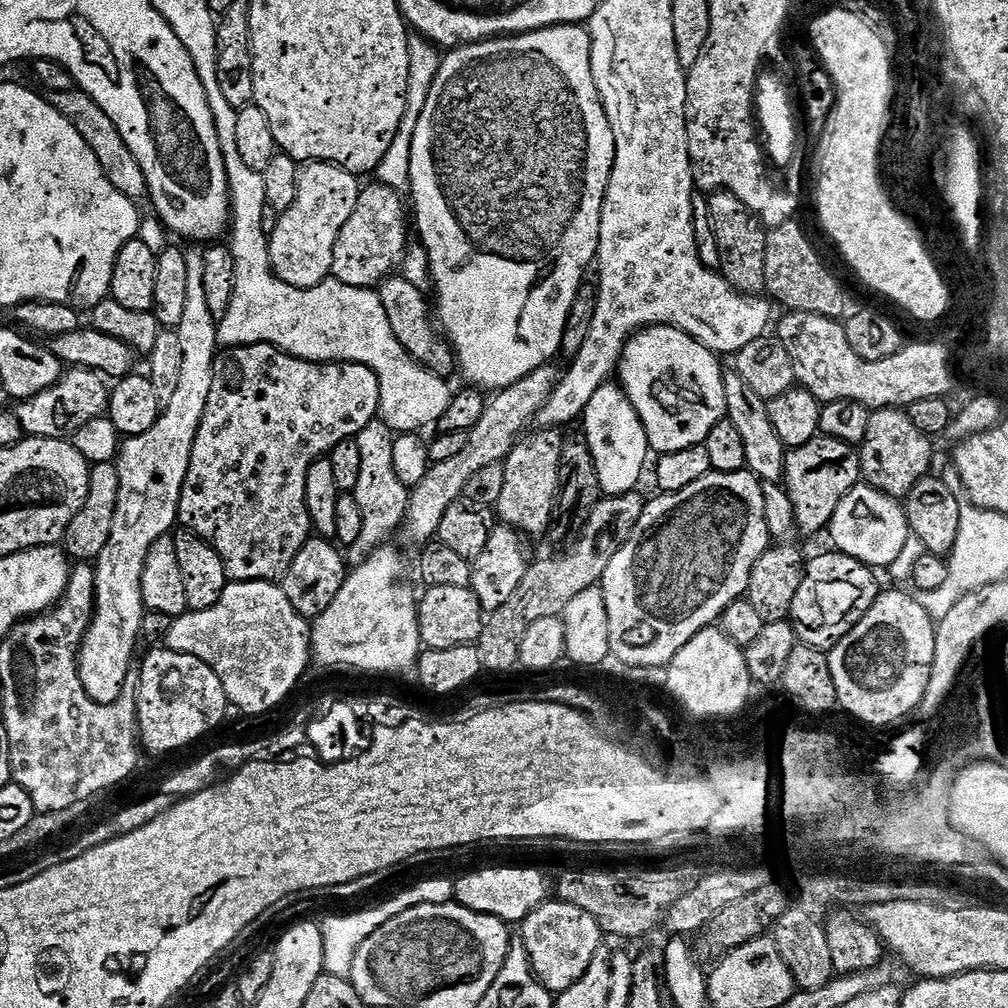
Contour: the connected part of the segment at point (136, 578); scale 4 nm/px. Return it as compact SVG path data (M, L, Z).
M203 251L188 252L186 258L187 289L186 306L182 322L174 329L182 346L182 375L175 390L174 398L161 411L158 422L146 430L146 434L129 436L121 443L119 455L114 463L118 470L118 506L114 510L114 527L110 529L110 542L106 542L106 550L96 561L96 610L92 614L92 622L84 644L80 647L80 677L82 686L86 686L86 694L99 704L114 702L123 694L129 683L128 671L133 671L132 655L136 652L136 643L142 640L146 609L142 598L142 572L146 566L146 554L158 538L169 535L178 520L180 495L186 478L186 470L190 466L190 454L194 450L194 438L198 434L198 426L206 414L206 406L210 402L210 390L214 390L214 378L218 367L216 348L218 349L218 321L210 314L210 306L206 303L206 294L202 282Z

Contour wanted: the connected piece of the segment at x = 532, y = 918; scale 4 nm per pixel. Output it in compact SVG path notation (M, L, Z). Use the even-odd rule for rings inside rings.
M557 899L538 906L538 910L523 920L518 931L519 943L526 950L533 974L538 977L542 987L553 994L562 993L574 986L586 974L595 951L602 945L598 922L594 922L586 910L578 910L578 906L570 906Z

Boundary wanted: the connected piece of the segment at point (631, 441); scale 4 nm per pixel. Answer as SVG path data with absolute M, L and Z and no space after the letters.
M619 383L604 384L598 394L590 398L590 406L586 406L582 417L582 431L594 454L594 466L598 470L601 489L608 496L620 496L624 492L633 491L639 485L636 483L644 472L650 449L646 430Z

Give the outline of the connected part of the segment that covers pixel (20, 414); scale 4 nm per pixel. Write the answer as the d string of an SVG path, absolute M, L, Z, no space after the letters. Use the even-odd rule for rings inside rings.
M72 368L65 371L62 379L50 386L50 390L44 390L29 400L19 401L14 411L29 437L62 440L75 437L76 432L86 426L86 422L103 417L108 410L109 395L109 385L100 373L92 372L89 368Z

